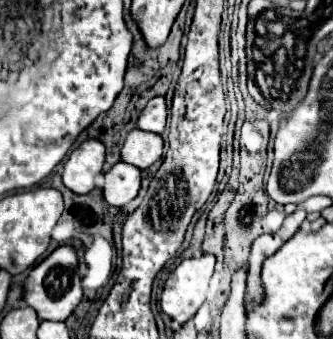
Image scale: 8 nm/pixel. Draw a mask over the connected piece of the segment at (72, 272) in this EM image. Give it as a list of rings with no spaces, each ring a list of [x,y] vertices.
[[[59,246],[53,254],[49,254],[41,264],[37,264],[29,272],[25,280],[23,300],[39,314],[39,320],[65,322],[69,314],[75,310],[75,306],[81,302],[83,290],[81,290],[81,278],[77,274],[77,264],[79,264],[77,252],[71,246]]]

